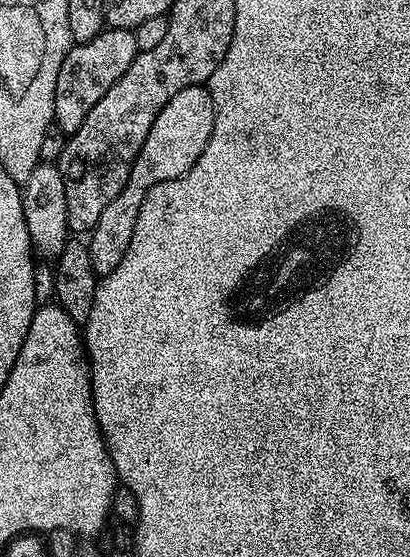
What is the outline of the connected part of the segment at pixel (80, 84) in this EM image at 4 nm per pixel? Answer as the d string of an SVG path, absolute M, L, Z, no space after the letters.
M105 28L96 39L88 39L88 43L71 44L68 55L64 55L64 63L60 63L60 75L56 75L56 99L54 100L54 124L58 125L67 135L77 131L80 123L88 119L88 111L108 95L108 90L112 88L112 83L132 67L132 63L138 58L140 50L136 43L136 35L132 29L112 29Z

